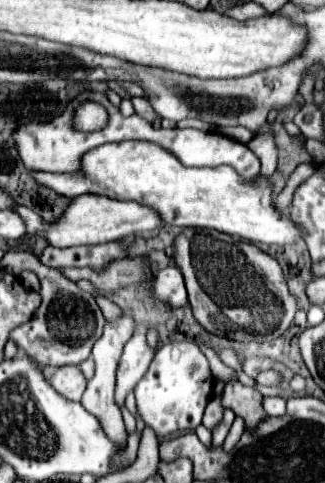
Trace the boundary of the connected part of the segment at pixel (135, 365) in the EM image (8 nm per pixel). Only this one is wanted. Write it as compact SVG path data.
M139 325L135 335L125 343L123 355L119 359L117 389L115 389L115 401L119 407L125 405L125 397L135 389L139 379L147 373L149 363L155 355L155 349L147 345L145 335L147 335L147 327Z

